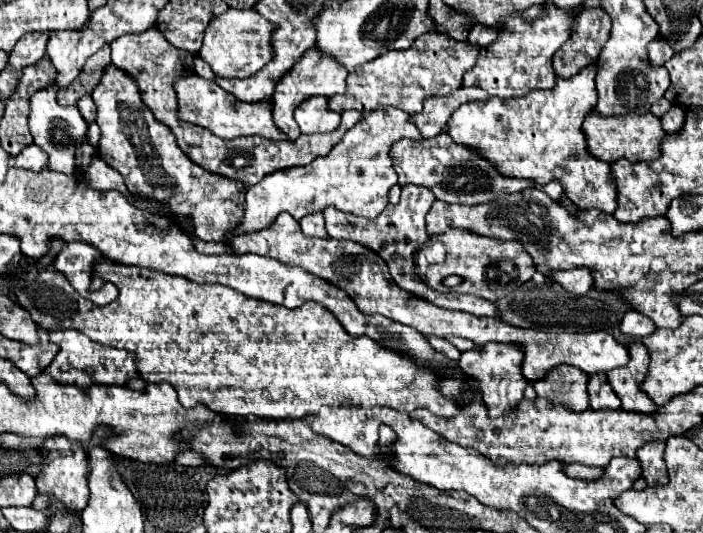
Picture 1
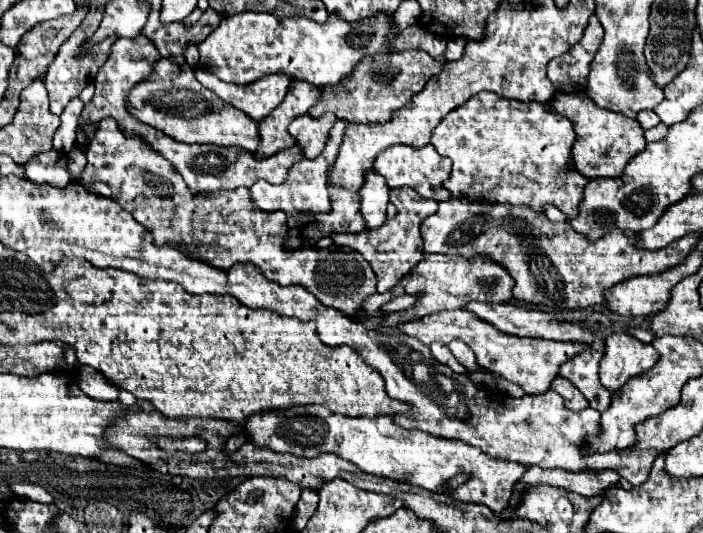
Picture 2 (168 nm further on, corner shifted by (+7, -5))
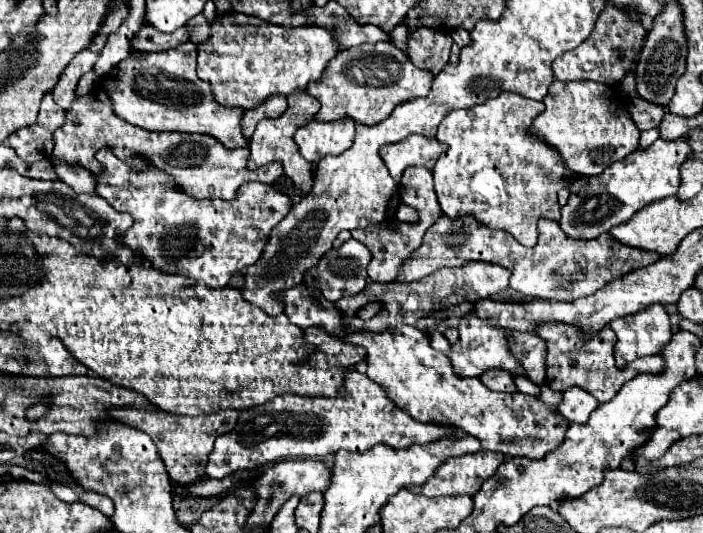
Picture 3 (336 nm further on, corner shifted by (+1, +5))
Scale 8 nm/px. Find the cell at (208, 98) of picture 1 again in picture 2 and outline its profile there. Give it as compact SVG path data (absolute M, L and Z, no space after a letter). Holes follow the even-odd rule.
M184 56L158 60L158 66L154 68L154 74L148 78L148 82L140 82L134 86L134 92L130 92L130 112L138 120L154 126L178 142L240 146L244 150L256 152L260 146L258 122L240 110L226 106L216 94L206 90L196 80L194 70L180 60L184 60Z

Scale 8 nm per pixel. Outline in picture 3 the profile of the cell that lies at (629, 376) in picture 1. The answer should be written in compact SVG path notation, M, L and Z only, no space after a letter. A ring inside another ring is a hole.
M652 304L644 312L616 318L610 328L616 332L614 358L620 368L640 356L660 354L672 338L670 320L662 304Z

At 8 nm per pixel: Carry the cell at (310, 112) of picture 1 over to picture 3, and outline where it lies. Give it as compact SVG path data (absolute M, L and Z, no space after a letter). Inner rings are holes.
M316 120L308 122L308 126L300 128L294 136L300 154L316 164L320 158L328 154L342 154L354 142L354 124L352 120L336 120L328 124L320 124Z

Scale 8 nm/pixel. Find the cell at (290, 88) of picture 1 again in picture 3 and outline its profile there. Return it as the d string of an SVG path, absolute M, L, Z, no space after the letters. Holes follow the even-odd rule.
M296 92L296 96L290 96L288 98L288 108L286 112L280 116L280 118L268 118L268 120L262 120L258 126L256 126L256 132L252 136L252 142L250 142L250 158L248 158L248 168L260 168L264 164L270 164L270 162L280 162L282 168L284 168L284 176L290 178L290 182L284 182L282 184L282 194L286 194L288 198L304 198L310 194L312 186L314 186L314 176L312 176L312 164L306 162L300 152L298 152L298 146L294 142L294 134L298 128L306 126L314 114L318 112L320 108L320 102L314 98L314 96L308 96L306 92Z

